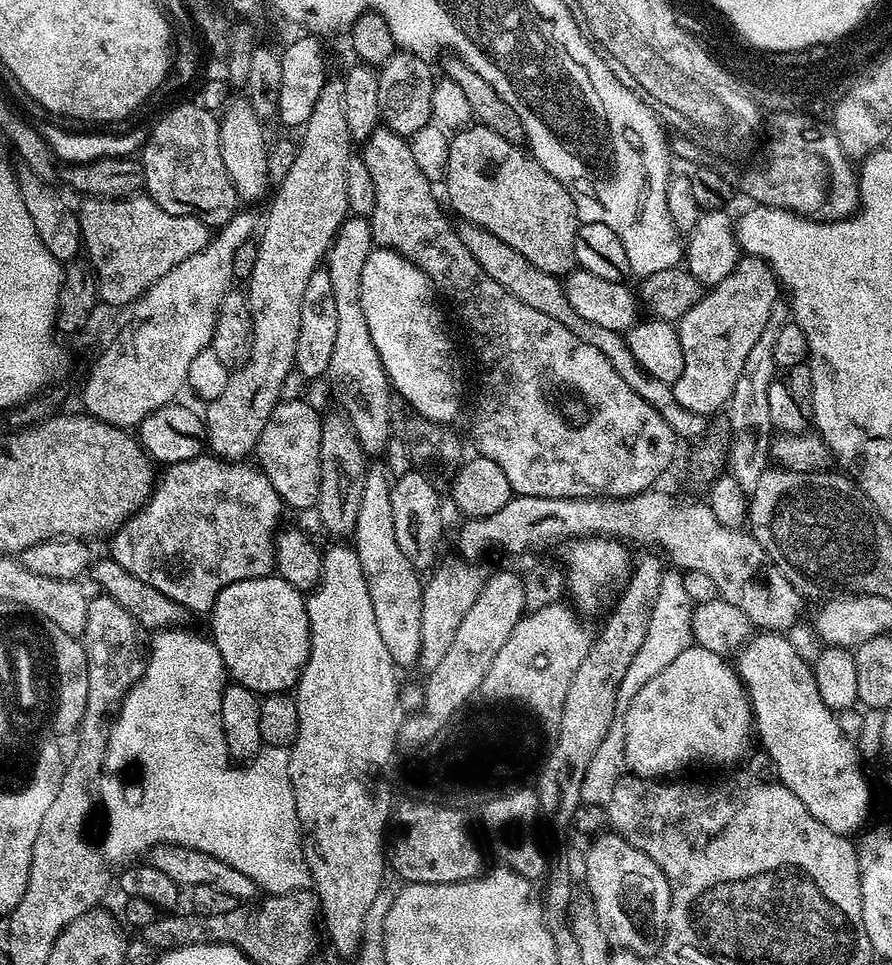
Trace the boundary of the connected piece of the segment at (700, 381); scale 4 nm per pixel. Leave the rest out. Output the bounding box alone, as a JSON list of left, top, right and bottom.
[671,254,778,418]

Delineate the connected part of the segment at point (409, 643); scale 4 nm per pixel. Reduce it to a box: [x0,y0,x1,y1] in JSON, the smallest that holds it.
[354,506,424,666]

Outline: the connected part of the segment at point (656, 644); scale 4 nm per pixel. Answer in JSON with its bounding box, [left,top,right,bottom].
[622,570,694,690]

